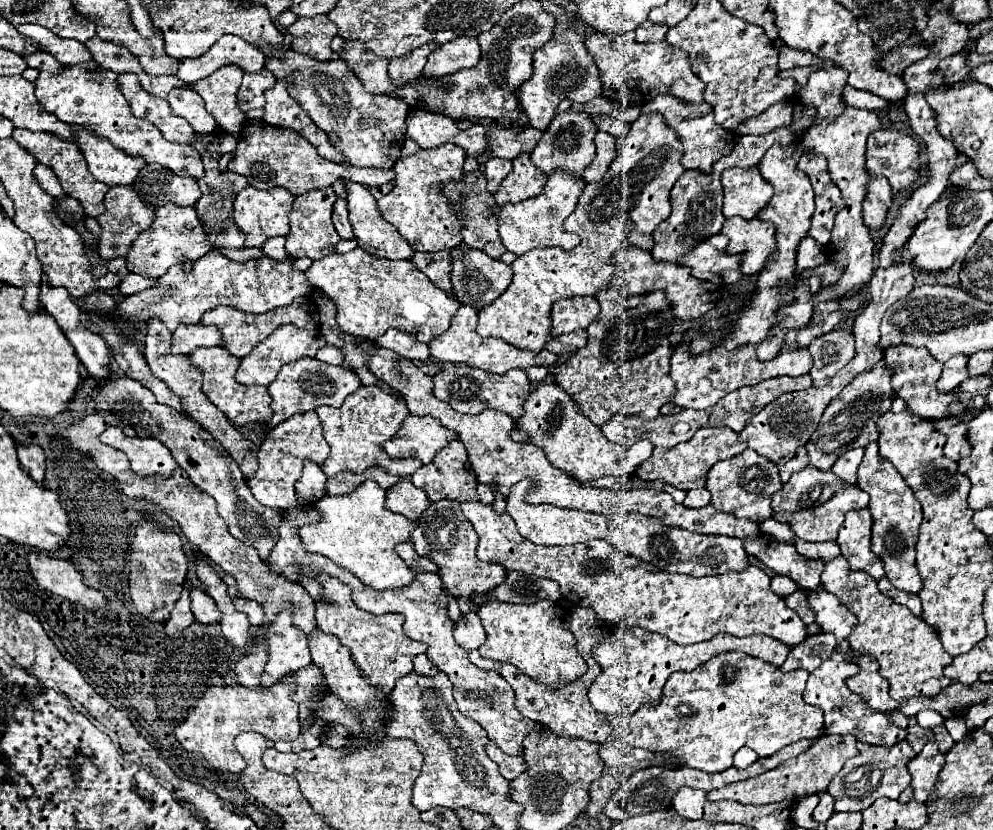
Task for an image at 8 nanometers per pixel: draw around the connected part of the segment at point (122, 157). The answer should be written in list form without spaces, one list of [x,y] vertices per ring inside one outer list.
[[[74,125],[74,129],[76,129],[76,143],[88,161],[90,173],[98,181],[110,187],[132,185],[138,171],[144,167],[142,157],[130,157],[124,151],[118,151],[116,147],[110,145],[110,141],[90,133],[90,129],[84,129],[80,125]]]

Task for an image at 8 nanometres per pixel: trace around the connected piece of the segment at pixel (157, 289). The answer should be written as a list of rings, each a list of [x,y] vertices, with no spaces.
[[[212,249],[204,257],[196,259],[190,271],[184,271],[184,265],[178,263],[168,269],[168,273],[162,275],[154,287],[124,297],[116,305],[116,317],[126,329],[132,331],[144,331],[152,319],[160,319],[174,333],[178,325],[200,323],[200,317],[218,305],[228,305],[244,313],[266,313],[276,307],[290,305],[296,297],[304,297],[312,291],[306,275],[296,271],[292,263],[294,257],[278,261],[268,255],[236,263]]]

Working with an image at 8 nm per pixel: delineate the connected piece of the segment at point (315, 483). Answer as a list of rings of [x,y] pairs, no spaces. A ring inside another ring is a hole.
[[[307,461],[301,477],[296,482],[297,501],[300,505],[306,505],[322,497],[326,497],[326,475],[316,463]]]

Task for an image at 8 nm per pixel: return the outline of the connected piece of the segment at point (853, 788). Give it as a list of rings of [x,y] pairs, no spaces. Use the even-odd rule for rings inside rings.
[[[900,741],[900,745],[894,745],[892,749],[884,747],[870,747],[860,743],[860,753],[844,763],[838,775],[832,777],[828,793],[834,797],[834,809],[836,811],[864,811],[868,809],[876,799],[888,797],[898,799],[898,795],[910,785],[912,777],[908,773],[908,761],[914,759],[916,753],[910,747],[908,741]]]

